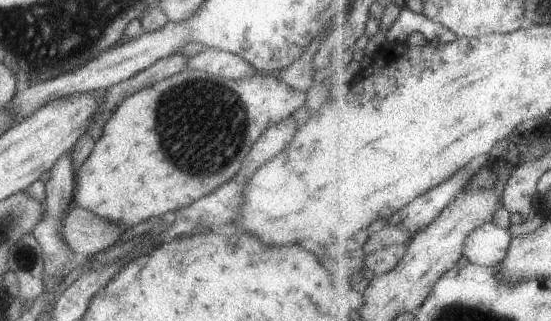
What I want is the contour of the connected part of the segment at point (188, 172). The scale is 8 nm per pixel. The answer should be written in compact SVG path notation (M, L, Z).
M185 68L140 89L116 106L89 157L74 173L73 206L127 228L151 217L169 216L229 181L267 126L292 115L302 116L304 103L305 93L289 87L276 74L255 73L247 79L233 80Z

